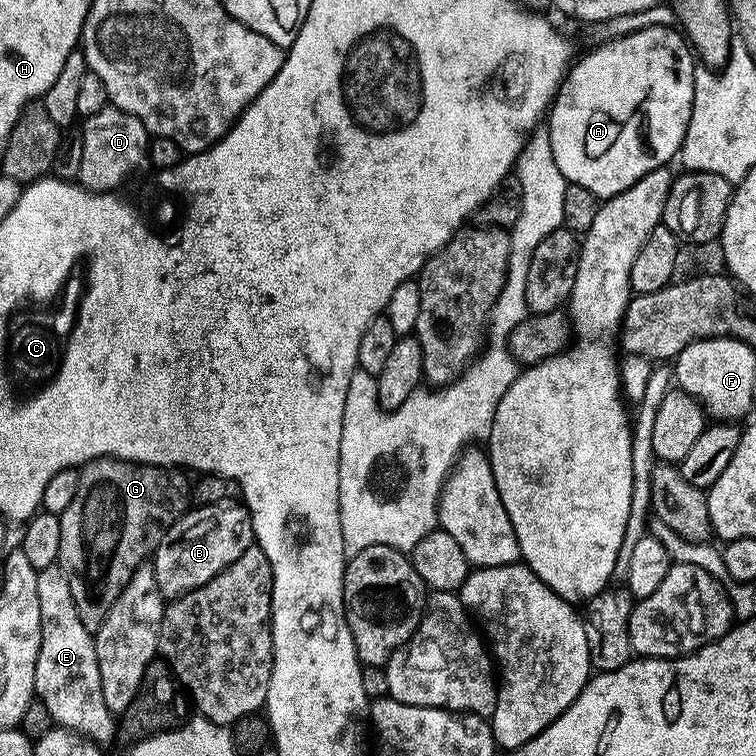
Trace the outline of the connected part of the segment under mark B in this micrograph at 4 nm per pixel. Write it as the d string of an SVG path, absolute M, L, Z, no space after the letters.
M240 502L205 504L193 507L178 517L174 526L166 530L154 553L154 567L158 590L165 598L175 598L210 582L234 558L242 558L247 548L253 547L252 515Z

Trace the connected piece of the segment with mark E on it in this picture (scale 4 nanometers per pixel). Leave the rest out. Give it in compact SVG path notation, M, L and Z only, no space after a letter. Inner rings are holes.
M59 563L51 564L37 571L38 578L38 614L42 614L42 642L38 650L38 662L34 666L35 699L50 710L53 725L67 728L86 737L97 746L105 746L118 736L118 720L102 699L102 678L98 674L98 654L93 633L82 626L82 618L78 618L78 610L74 606L74 594L70 594L70 582L66 582L66 574Z

